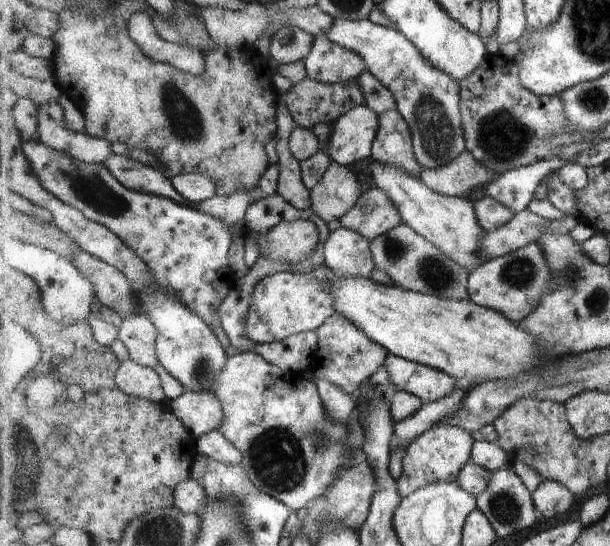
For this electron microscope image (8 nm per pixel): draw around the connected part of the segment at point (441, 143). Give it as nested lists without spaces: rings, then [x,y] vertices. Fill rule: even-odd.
[[[335,19],[329,32],[325,33],[331,42],[361,55],[371,74],[374,74],[391,91],[397,101],[397,110],[405,118],[412,132],[412,145],[418,163],[423,169],[437,170],[451,164],[467,151],[465,132],[462,123],[460,84],[432,66],[423,58],[421,51],[401,31],[374,24],[371,20]]]

